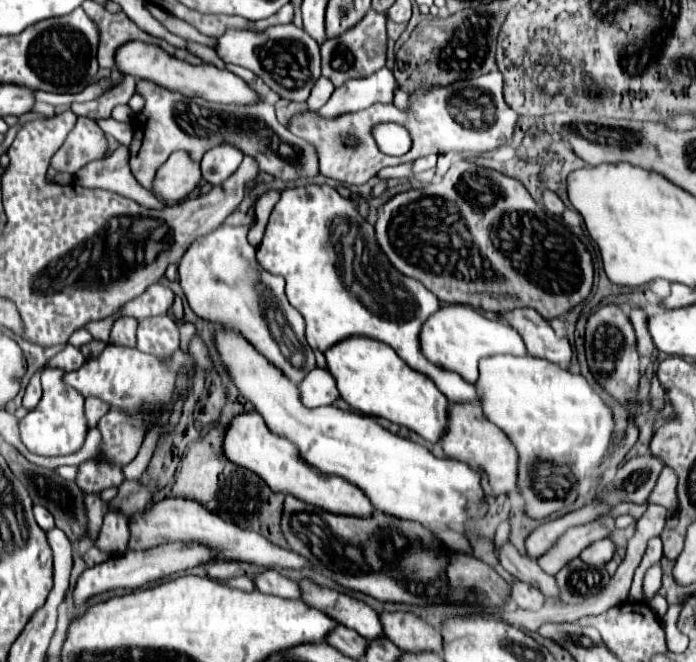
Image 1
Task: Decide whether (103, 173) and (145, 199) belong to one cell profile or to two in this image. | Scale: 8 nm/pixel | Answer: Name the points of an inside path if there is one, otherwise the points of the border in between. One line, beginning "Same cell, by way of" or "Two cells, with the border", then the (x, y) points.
Same cell, by way of (123, 184)

